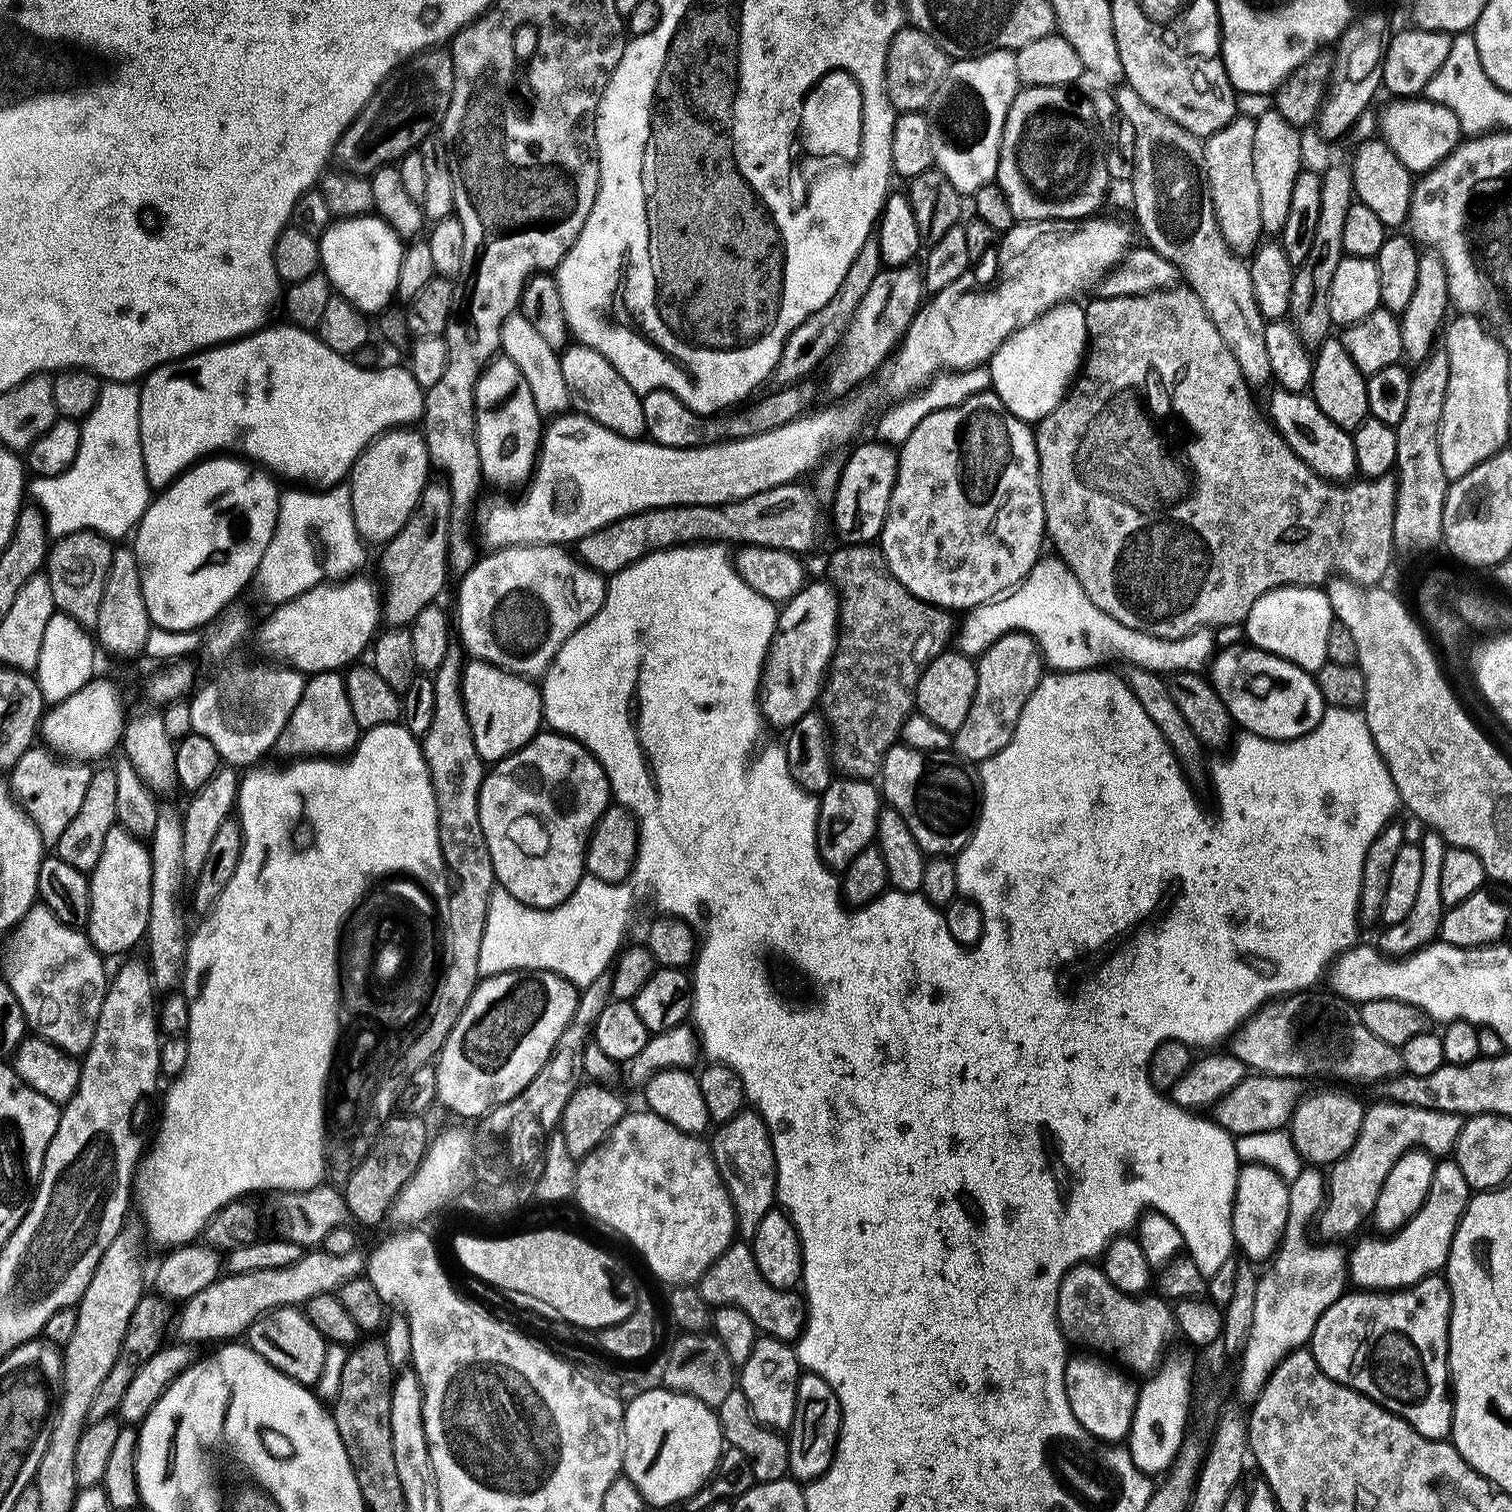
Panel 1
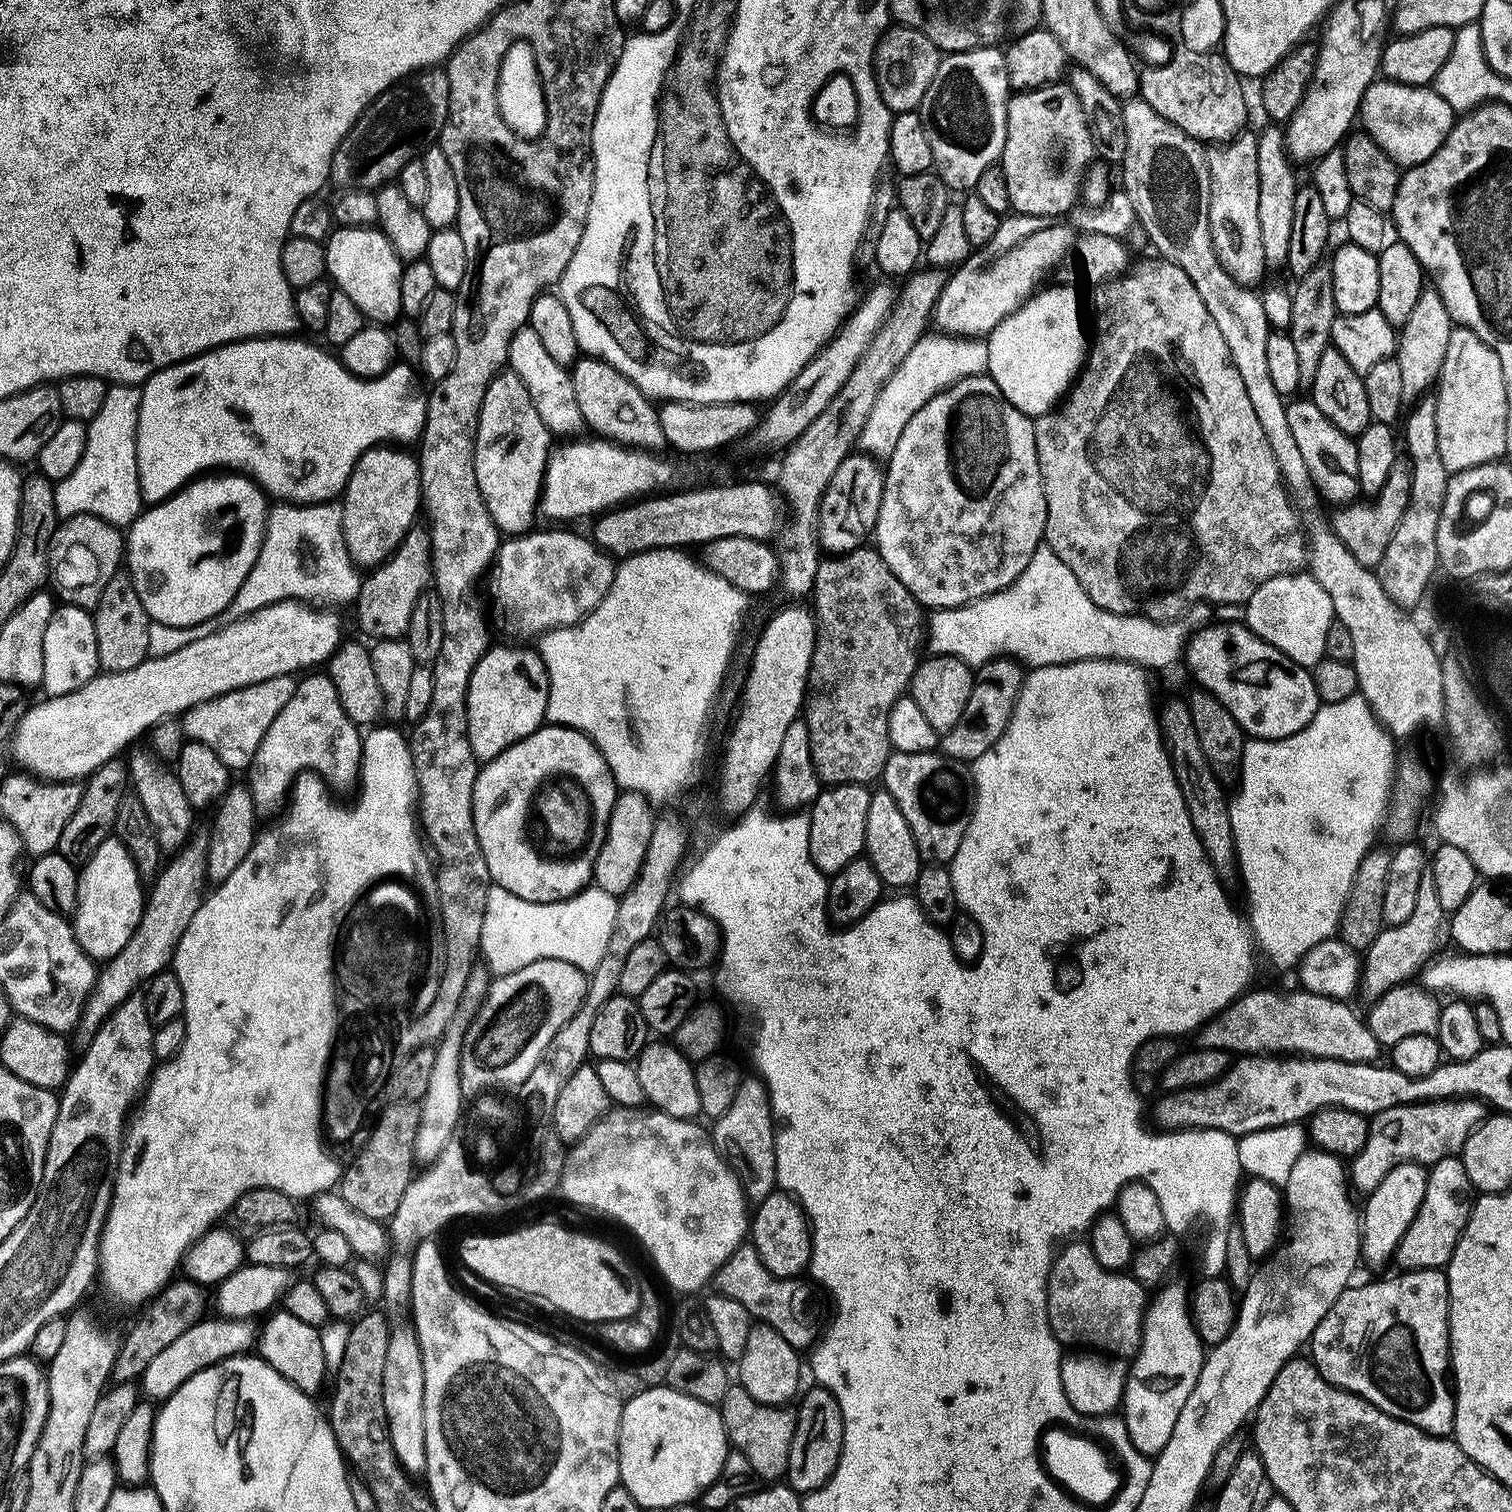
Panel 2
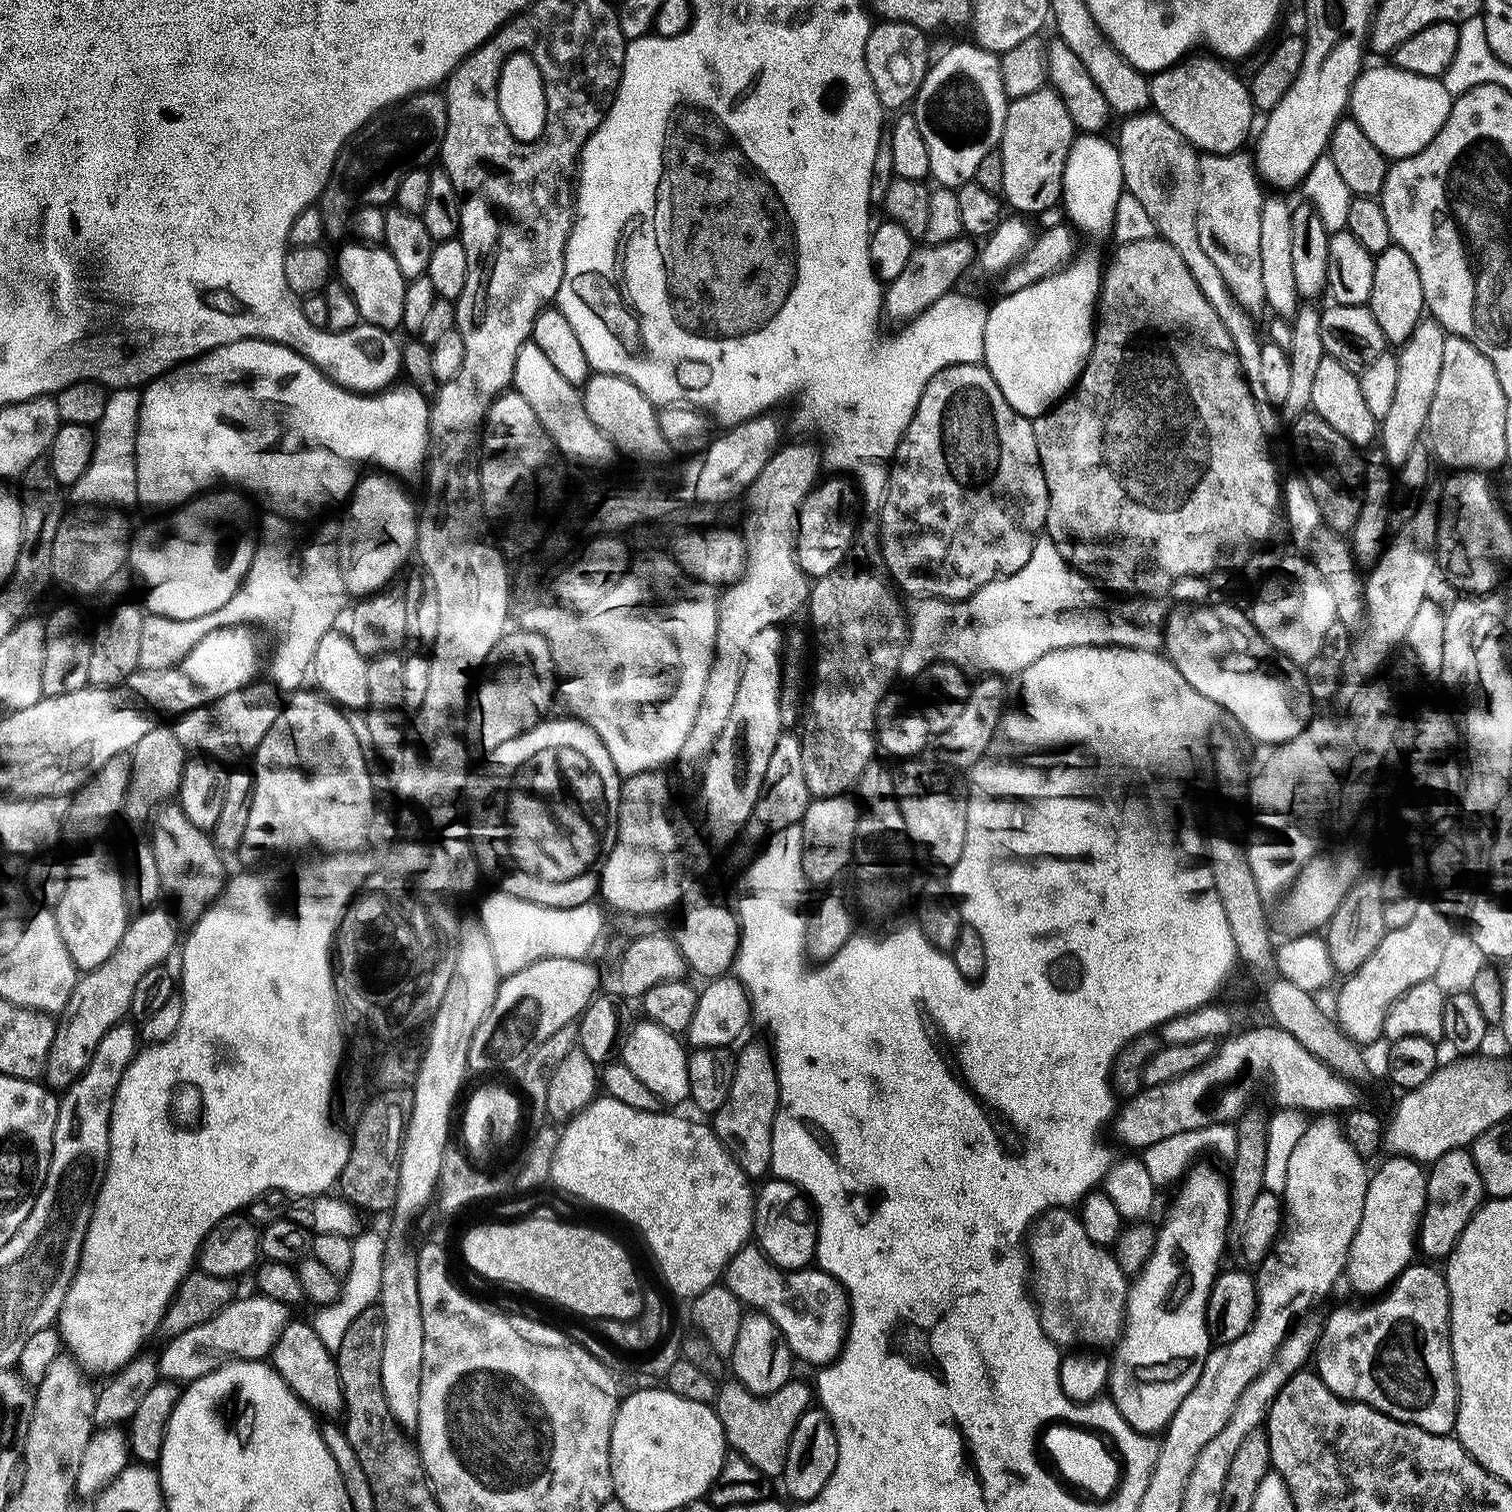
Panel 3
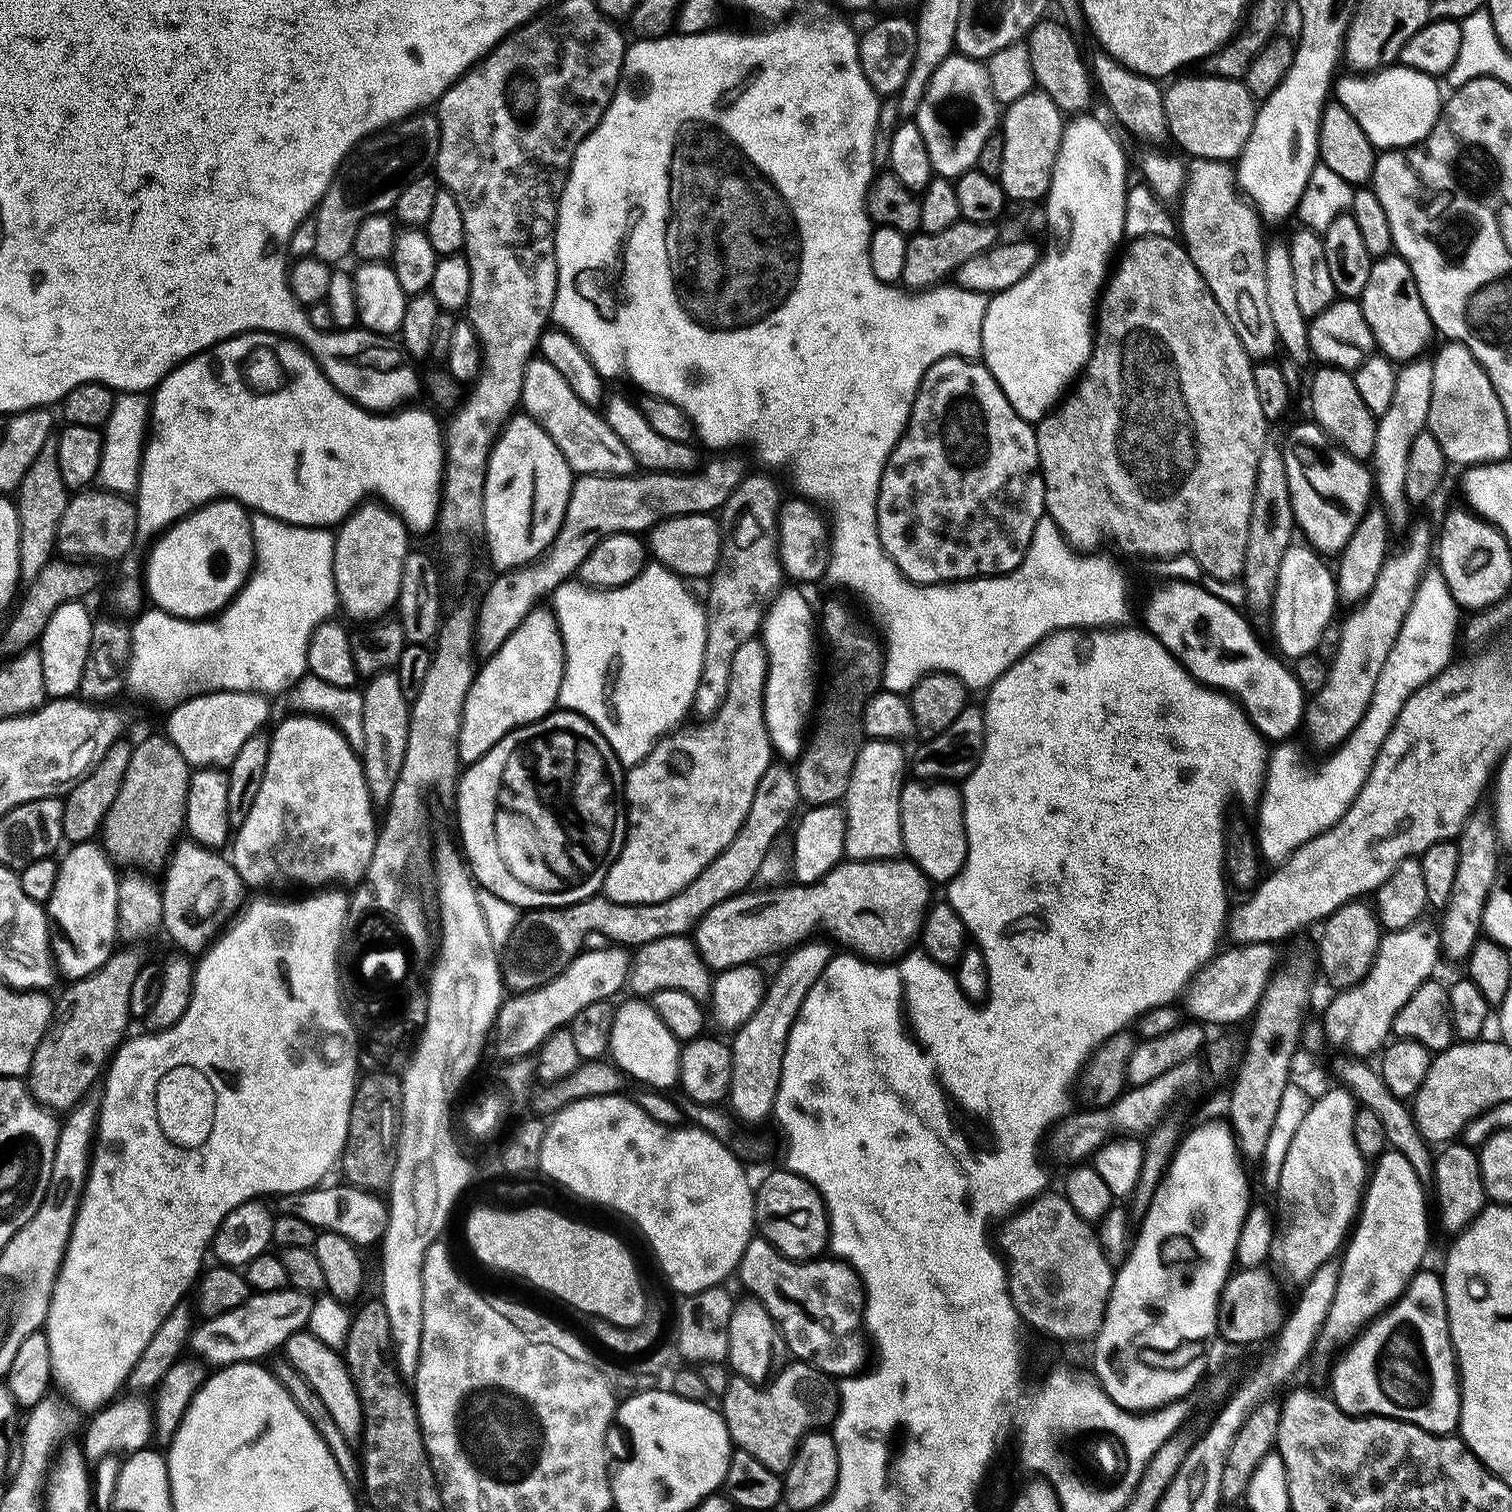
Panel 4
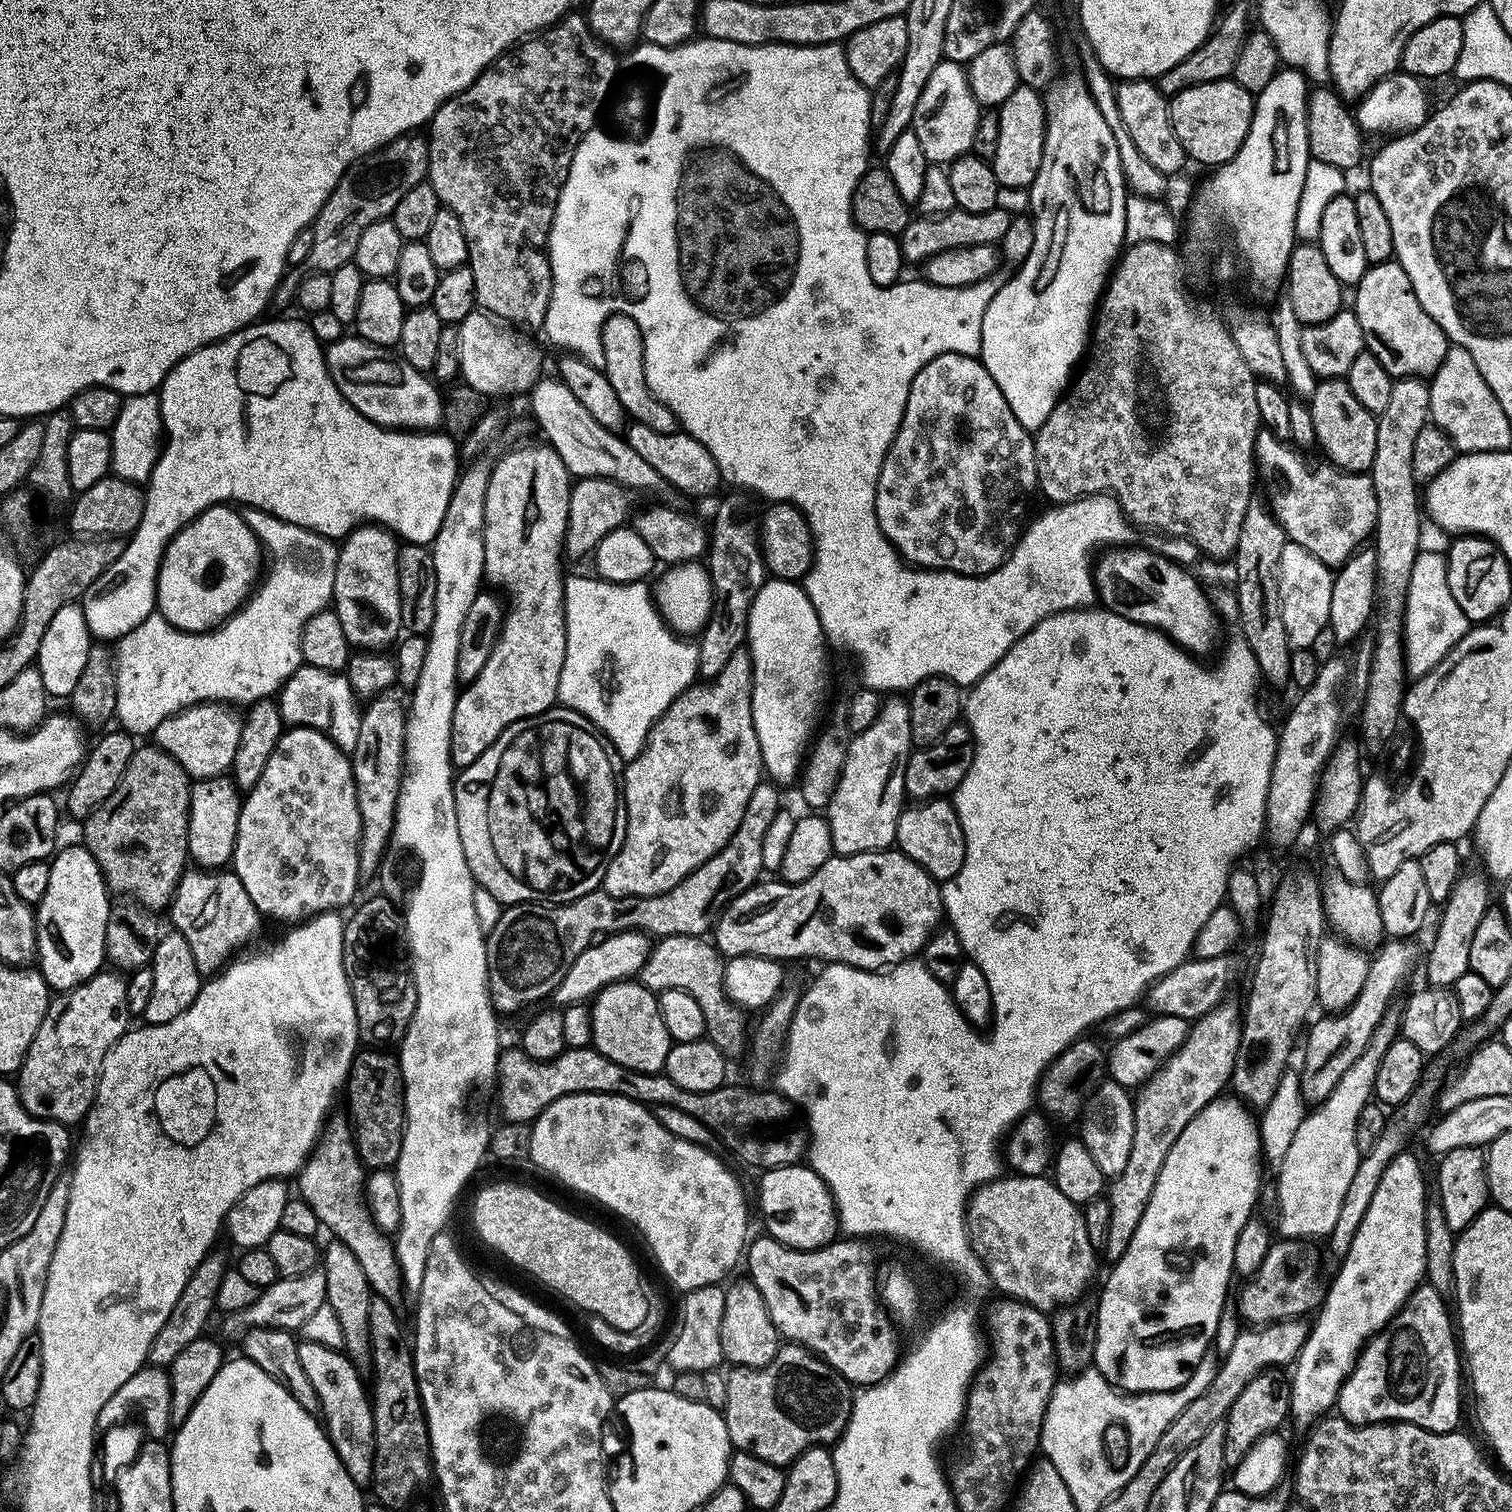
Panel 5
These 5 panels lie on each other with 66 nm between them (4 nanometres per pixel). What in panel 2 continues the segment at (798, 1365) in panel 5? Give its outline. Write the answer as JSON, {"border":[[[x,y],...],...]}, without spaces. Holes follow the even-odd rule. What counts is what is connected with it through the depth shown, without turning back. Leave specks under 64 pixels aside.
{"border":[[[729,1387],[726,1398],[718,1406],[724,1419],[724,1429],[729,1445],[735,1451],[746,1454],[754,1474],[764,1482],[780,1482],[788,1475],[790,1450],[794,1446],[797,1413],[791,1407],[768,1408],[754,1402],[745,1388]]]}

